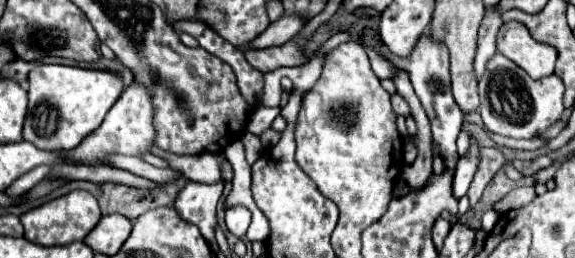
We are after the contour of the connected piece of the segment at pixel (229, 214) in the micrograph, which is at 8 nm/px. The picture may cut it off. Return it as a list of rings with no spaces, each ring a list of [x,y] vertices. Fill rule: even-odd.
[[[241,205],[225,209],[225,225],[235,237],[243,237],[249,223],[251,223],[251,211],[249,209],[245,209]]]

